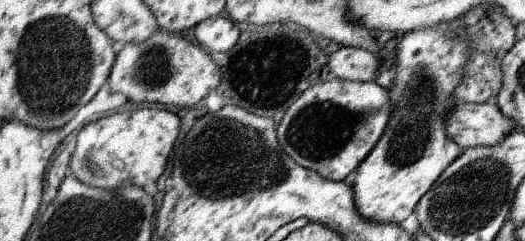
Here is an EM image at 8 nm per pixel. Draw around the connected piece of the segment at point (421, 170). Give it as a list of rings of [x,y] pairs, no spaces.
[[[459,20],[443,21],[432,27],[412,31],[405,34],[398,43],[394,64],[397,66],[397,77],[395,85],[389,89],[392,98],[392,118],[379,144],[357,168],[357,176],[351,186],[359,216],[365,220],[378,225],[401,224],[405,218],[413,214],[422,196],[437,182],[443,171],[463,154],[464,149],[459,148],[459,145],[447,136],[446,116],[459,104],[459,101],[453,98],[453,91],[460,83],[460,68],[466,63],[469,51],[470,45]]]

